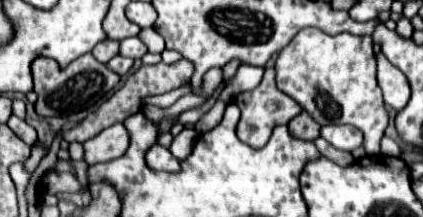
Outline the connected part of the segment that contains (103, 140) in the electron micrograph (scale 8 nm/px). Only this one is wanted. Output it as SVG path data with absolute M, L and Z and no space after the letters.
M116 123L108 129L104 129L98 137L84 143L84 159L94 163L106 163L110 159L116 159L126 153L129 146L129 134L122 123Z

